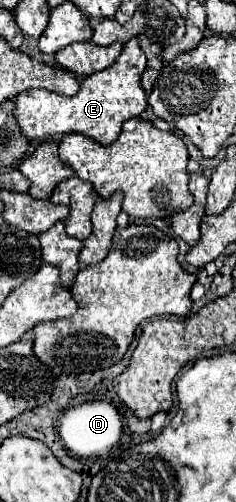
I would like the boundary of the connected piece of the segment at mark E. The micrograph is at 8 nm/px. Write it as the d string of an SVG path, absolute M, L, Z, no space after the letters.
M132 38L124 44L122 54L116 58L112 66L108 66L102 72L90 74L86 80L82 80L78 94L74 96L60 96L50 90L26 90L16 96L16 118L30 140L46 140L46 138L58 138L62 134L84 134L88 138L94 138L100 144L112 144L120 128L126 120L138 116L146 110L146 94L142 90L140 78L146 70L146 56L140 50L138 38Z

